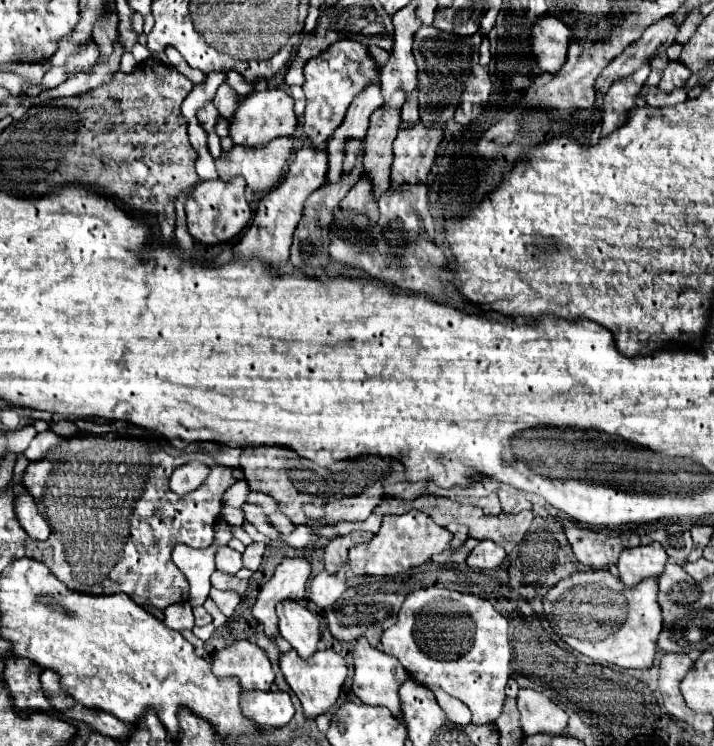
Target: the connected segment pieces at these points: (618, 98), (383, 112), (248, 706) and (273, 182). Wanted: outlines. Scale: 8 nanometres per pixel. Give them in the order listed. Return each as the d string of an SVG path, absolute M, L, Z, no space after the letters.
M642 73L628 75L624 79L618 79L604 95L602 105L602 135L612 133L626 117L630 107L636 105L636 95L642 87Z
M394 91L390 101L370 115L370 127L364 137L366 153L362 173L374 183L374 197L380 197L388 191L386 185L392 169L392 143L402 125L400 109L404 101L406 95L402 95L402 91Z
M242 691L240 707L250 721L268 727L284 727L294 715L292 699L284 691Z
M274 139L274 143L266 143L266 147L250 147L250 149L232 149L228 153L222 153L220 159L216 159L216 169L222 181L230 181L232 177L244 177L248 187L252 191L270 191L274 189L282 179L284 179L284 171L288 165L288 159L292 155L292 147L294 147L294 139Z

